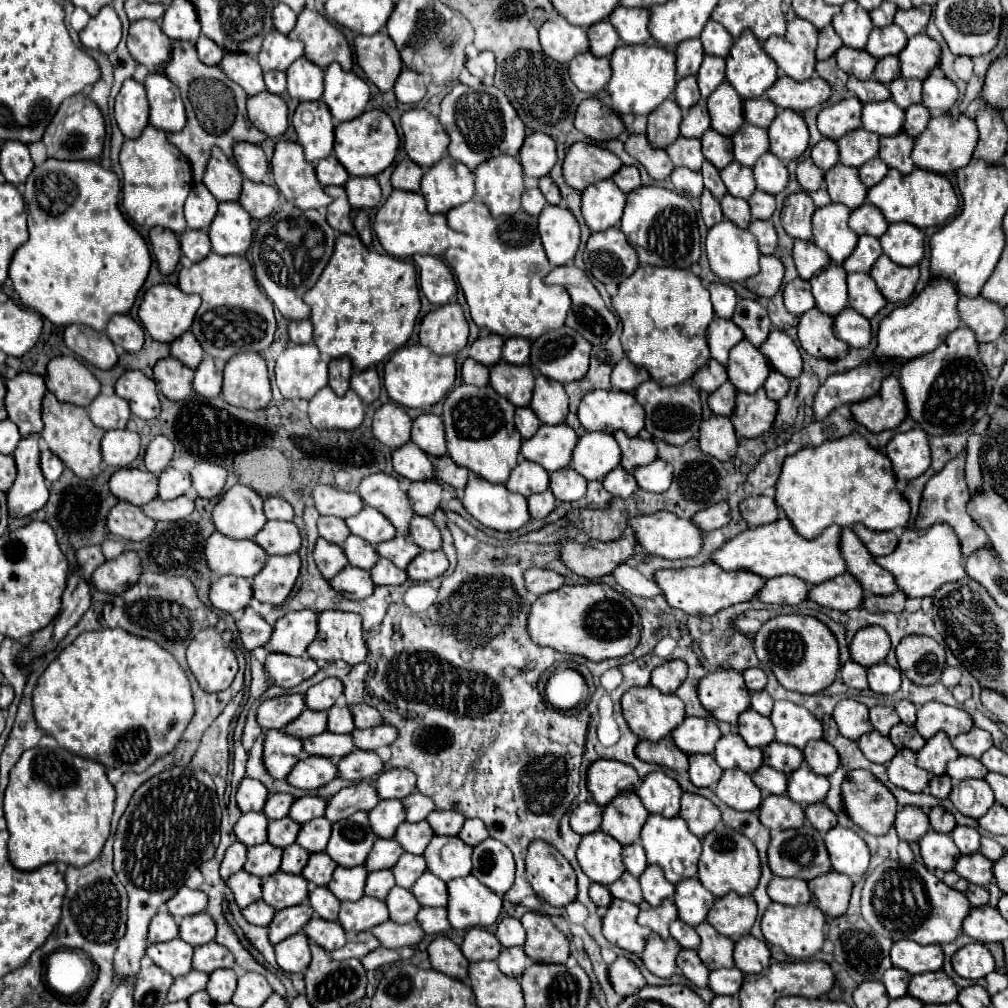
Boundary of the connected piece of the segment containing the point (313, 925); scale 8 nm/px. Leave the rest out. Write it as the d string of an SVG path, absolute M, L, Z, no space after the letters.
M312 918L306 926L304 932L310 940L320 944L324 950L336 950L346 944L346 932L338 922L328 922L322 918Z

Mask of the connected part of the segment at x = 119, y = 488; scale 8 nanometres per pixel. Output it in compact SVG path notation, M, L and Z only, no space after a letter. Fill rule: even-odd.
M122 468L112 474L110 490L118 500L144 506L156 498L156 476L148 470Z

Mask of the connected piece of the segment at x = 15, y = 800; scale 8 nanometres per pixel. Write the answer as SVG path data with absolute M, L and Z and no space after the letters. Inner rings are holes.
M32 748L20 756L12 768L12 782L4 796L4 816L10 832L10 862L20 870L34 870L48 862L66 862L72 866L90 864L110 834L114 810L114 786L108 782L104 766L60 748Z

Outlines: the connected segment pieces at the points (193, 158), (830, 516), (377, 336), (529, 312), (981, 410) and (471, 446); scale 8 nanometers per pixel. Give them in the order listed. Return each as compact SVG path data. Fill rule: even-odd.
M174 40L172 42L172 58L166 66L166 76L180 88L182 100L186 106L186 128L176 134L168 134L168 140L190 160L194 168L194 180L200 182L204 176L204 166L212 156L212 146L218 146L228 158L232 158L232 148L236 142L252 142L262 144L266 136L248 122L246 116L246 100L248 96L236 82L228 80L220 66L206 66L196 56L196 46L192 42ZM236 104L236 114L234 114Z
M860 434L828 440L788 456L776 484L776 504L790 518L796 532L816 538L830 524L842 528L862 522L870 530L904 530L910 520L910 506L896 488L896 474L888 456L872 450Z
M342 234L318 282L304 294L312 308L314 342L328 360L348 356L354 370L368 370L402 348L420 312L420 292L412 262L366 248L356 234Z
M472 200L448 212L448 224L452 230L472 230L470 248L464 254L446 254L446 260L464 290L476 326L488 328L502 338L522 336L530 342L548 330L564 326L570 298L562 286L546 286L542 282L554 266L542 248L536 216L528 218L518 212L512 218L494 220L482 202Z
M966 326L950 332L936 350L904 362L898 378L904 386L908 414L922 424L926 434L942 436L970 432L988 412L992 378L986 376L986 368L978 356L976 336Z
M460 384L458 388L454 388L444 400L444 414L442 414L448 442L448 456L456 464L476 472L488 482L504 484L518 464L522 444L520 432L514 426L514 410L516 408L506 398L500 398L492 390L492 386L478 388Z

